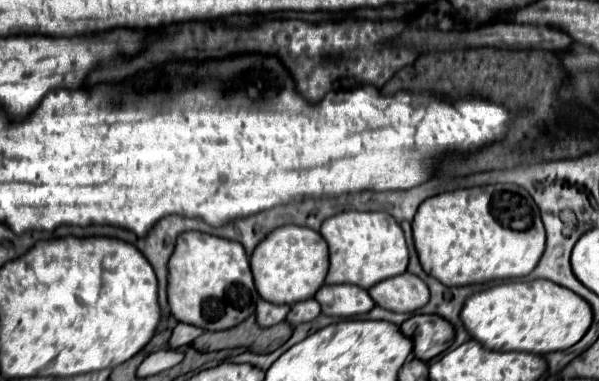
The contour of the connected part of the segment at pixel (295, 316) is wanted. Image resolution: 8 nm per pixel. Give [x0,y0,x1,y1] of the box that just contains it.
[287,298,321,326]

